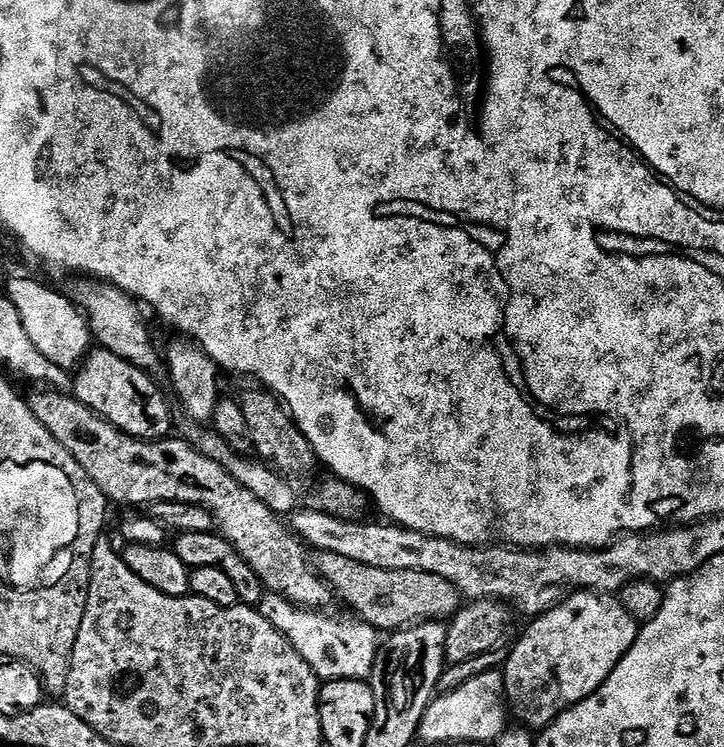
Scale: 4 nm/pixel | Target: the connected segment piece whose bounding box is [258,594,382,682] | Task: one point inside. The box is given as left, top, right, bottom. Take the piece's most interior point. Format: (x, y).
(336, 649)

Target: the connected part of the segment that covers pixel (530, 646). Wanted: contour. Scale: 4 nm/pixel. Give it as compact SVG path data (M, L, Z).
M583 590L571 593L529 624L502 665L507 707L528 730L547 728L567 708L590 698L610 678L641 630L615 595Z

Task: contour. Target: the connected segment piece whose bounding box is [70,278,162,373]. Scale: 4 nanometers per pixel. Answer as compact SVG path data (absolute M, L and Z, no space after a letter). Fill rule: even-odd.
M76 278L70 291L70 299L88 319L88 329L92 331L93 341L99 347L118 354L126 362L138 366L146 373L151 373L152 368L161 367L162 356L156 353L152 345L152 336L144 325L145 309L122 290L118 290L112 284L105 284L104 281L95 278Z

